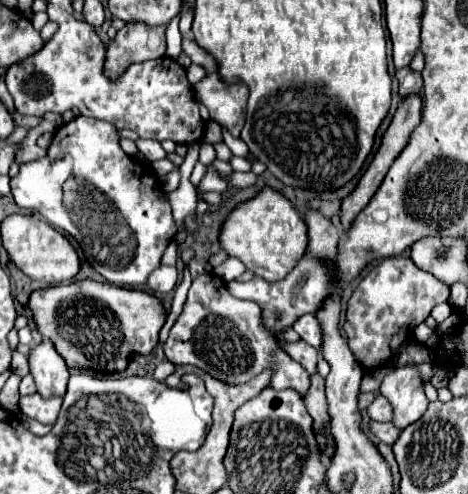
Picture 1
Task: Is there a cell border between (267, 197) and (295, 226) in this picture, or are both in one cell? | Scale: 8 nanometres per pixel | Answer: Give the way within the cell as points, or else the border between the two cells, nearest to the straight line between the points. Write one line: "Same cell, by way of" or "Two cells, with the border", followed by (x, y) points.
Same cell, by way of (293, 219)

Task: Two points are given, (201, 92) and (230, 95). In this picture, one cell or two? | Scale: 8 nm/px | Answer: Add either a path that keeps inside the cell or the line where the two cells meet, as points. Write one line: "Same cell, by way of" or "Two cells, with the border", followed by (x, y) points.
Same cell, by way of (216, 96)

